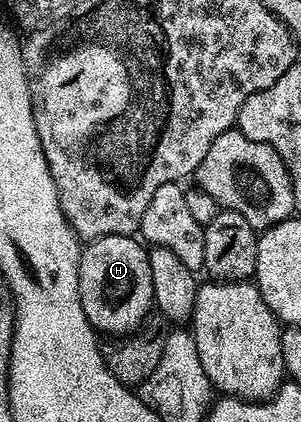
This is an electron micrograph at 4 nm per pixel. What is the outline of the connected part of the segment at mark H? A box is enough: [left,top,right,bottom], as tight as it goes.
[79,235,154,334]

